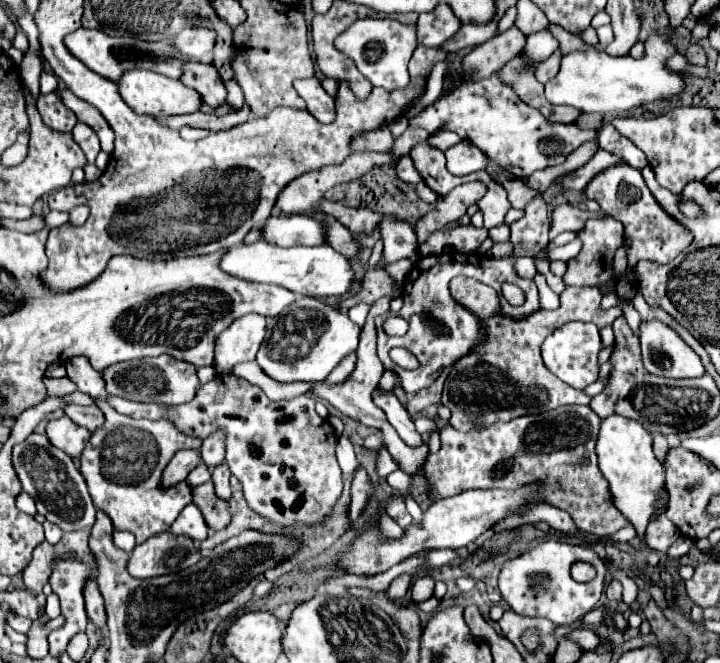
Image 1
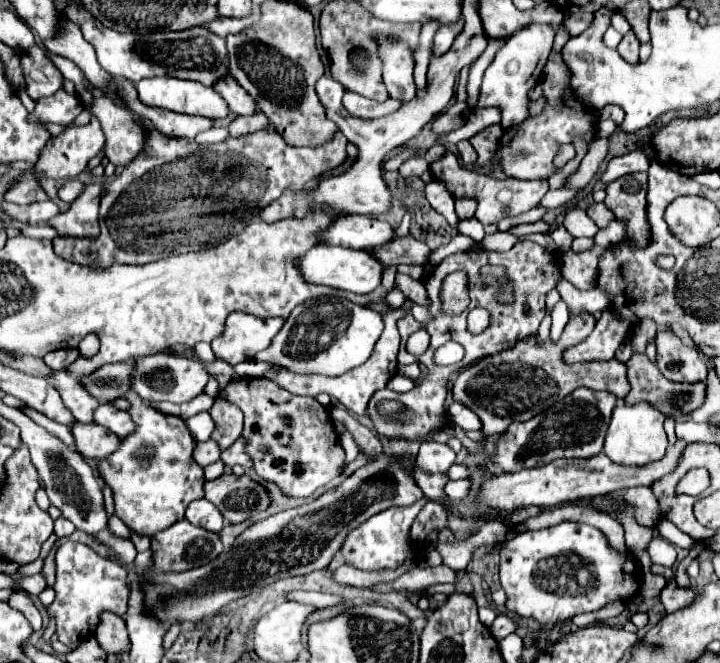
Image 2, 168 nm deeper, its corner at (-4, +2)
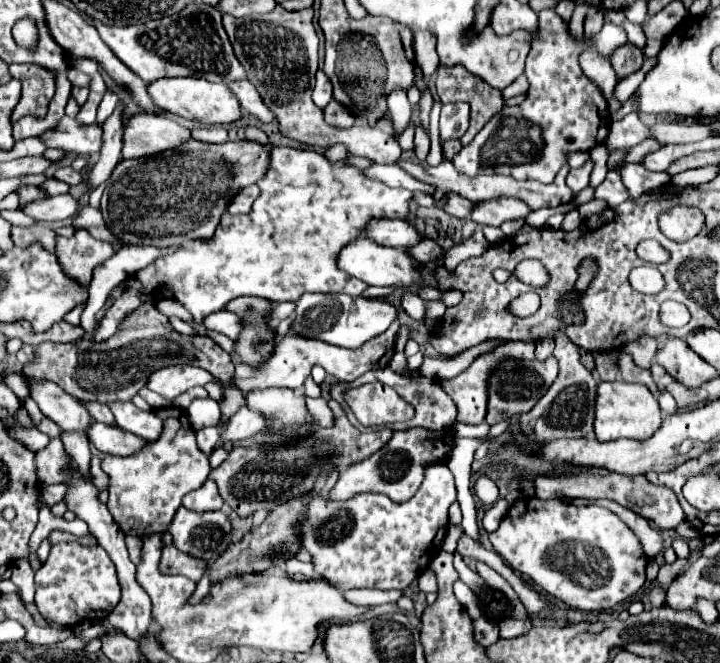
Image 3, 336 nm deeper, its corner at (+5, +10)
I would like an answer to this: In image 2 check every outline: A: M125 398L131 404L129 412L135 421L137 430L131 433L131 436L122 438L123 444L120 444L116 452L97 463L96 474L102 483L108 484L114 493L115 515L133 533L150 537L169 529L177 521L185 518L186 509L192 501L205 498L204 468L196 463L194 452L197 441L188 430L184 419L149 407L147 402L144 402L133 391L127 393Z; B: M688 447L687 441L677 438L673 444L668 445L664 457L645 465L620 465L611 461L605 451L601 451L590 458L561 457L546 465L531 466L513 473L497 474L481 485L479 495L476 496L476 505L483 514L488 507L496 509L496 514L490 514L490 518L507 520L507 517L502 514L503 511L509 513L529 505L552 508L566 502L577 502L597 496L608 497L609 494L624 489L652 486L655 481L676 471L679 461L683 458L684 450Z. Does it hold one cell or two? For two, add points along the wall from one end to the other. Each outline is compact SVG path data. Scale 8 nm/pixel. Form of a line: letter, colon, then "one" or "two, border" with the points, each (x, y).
A: one
B: one

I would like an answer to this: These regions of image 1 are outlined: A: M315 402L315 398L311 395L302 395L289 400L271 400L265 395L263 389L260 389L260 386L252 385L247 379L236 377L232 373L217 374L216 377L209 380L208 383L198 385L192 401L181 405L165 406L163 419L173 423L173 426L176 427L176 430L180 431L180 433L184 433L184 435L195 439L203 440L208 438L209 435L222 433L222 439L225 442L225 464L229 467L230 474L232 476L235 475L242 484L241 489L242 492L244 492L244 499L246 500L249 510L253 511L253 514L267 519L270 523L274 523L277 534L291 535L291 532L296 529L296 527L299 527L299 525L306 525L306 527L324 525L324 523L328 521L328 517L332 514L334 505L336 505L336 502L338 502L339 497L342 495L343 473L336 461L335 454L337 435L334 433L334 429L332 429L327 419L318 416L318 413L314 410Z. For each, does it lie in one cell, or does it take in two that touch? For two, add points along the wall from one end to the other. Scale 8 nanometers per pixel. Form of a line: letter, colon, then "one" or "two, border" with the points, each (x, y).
A: one

